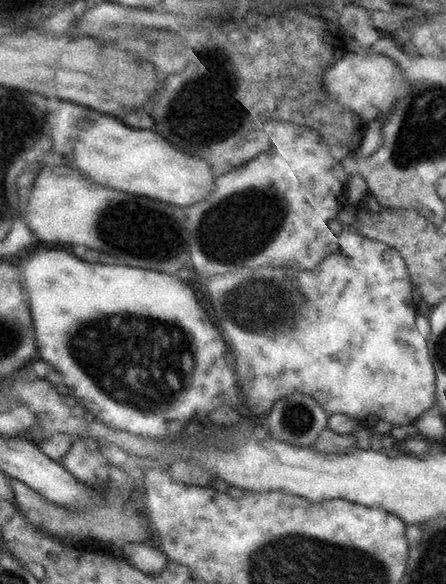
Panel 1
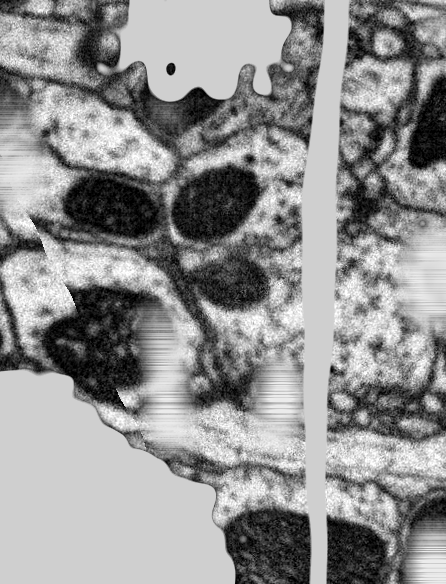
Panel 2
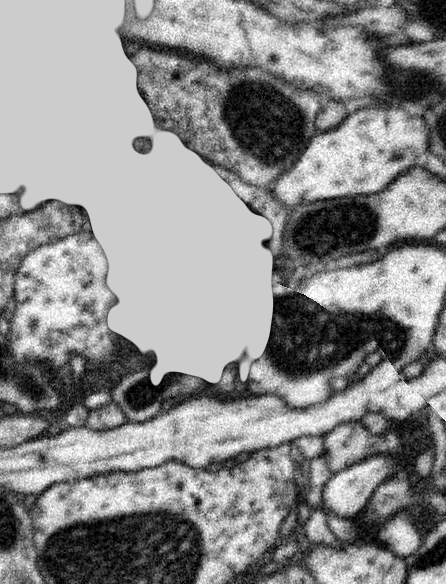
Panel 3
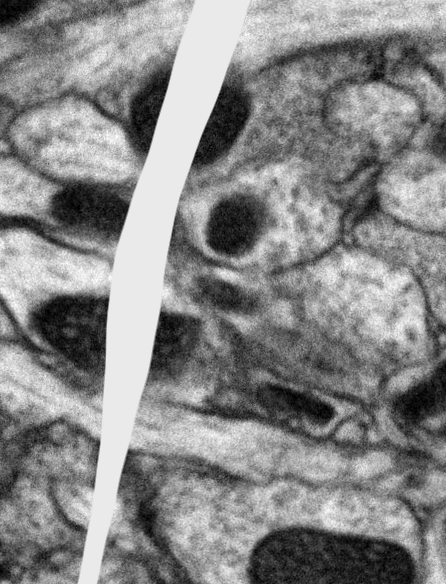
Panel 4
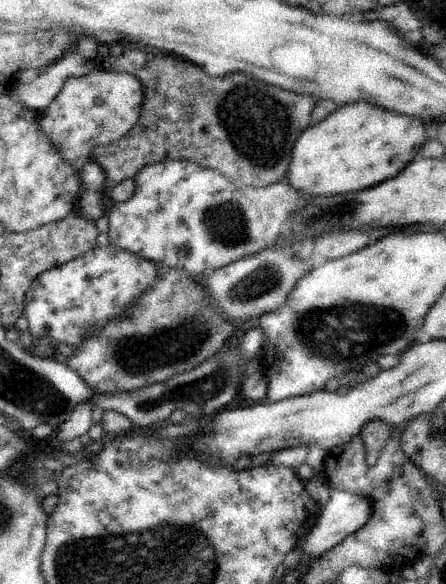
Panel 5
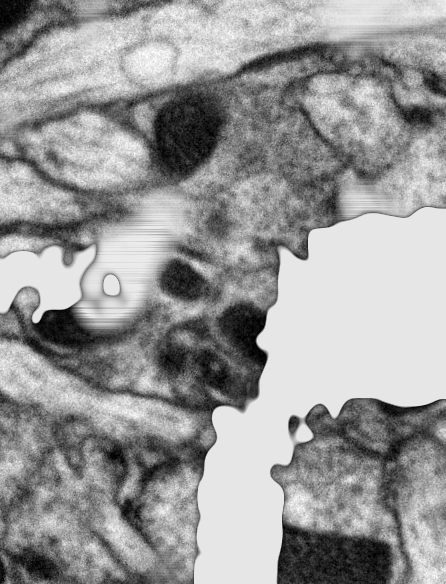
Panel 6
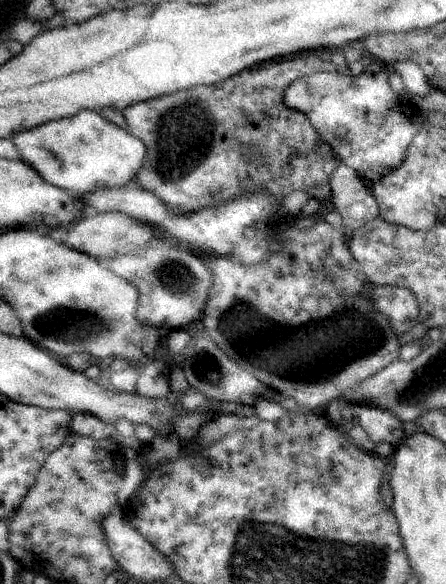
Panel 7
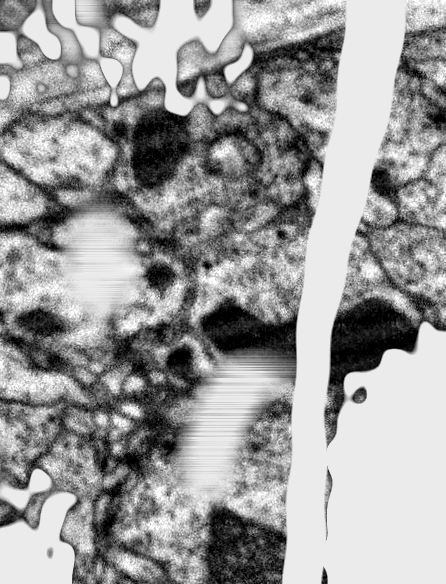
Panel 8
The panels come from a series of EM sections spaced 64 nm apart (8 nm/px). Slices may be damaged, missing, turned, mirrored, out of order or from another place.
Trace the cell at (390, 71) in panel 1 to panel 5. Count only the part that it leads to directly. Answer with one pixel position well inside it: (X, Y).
(93, 110)

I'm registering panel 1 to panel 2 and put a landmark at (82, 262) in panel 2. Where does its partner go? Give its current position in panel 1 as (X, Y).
(108, 285)

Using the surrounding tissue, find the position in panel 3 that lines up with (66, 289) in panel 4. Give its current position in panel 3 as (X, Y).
(372, 304)

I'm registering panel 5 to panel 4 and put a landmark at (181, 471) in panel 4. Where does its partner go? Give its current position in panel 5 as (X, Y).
(285, 465)

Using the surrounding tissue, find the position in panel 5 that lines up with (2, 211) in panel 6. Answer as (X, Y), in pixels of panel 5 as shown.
(443, 211)

